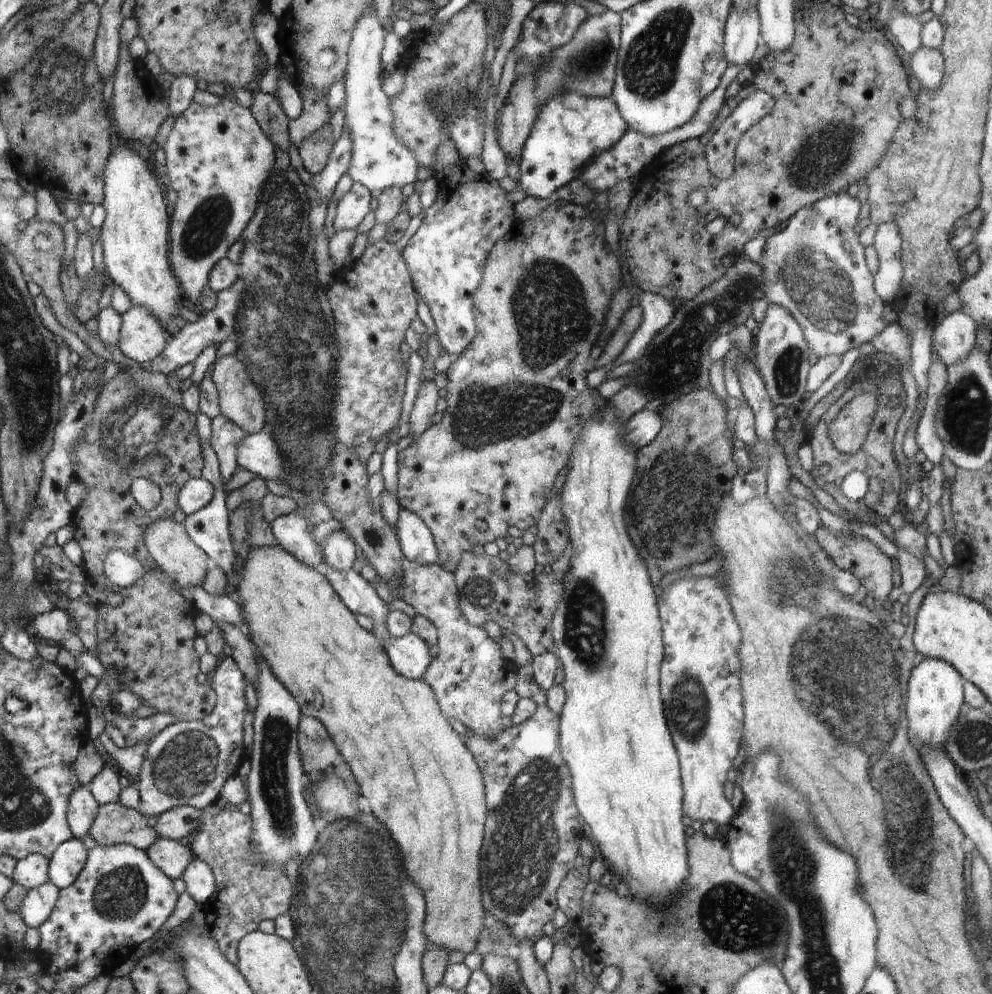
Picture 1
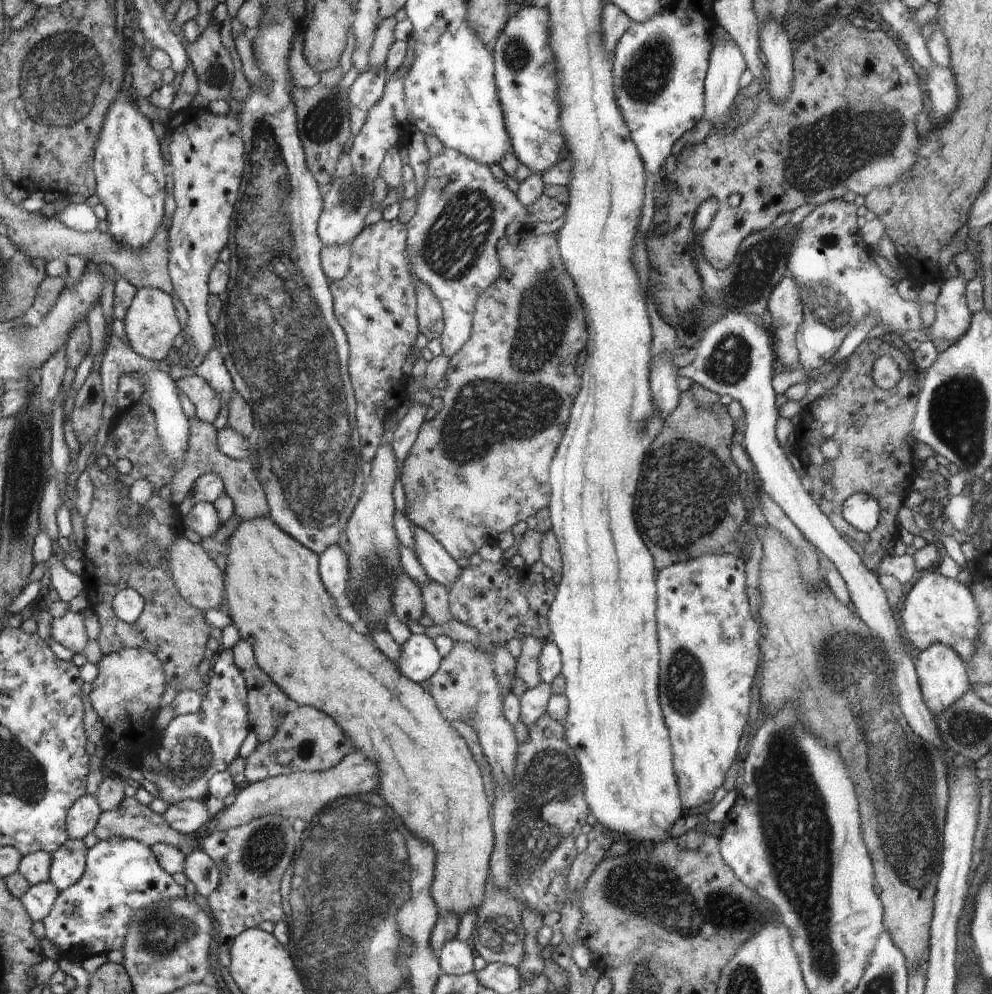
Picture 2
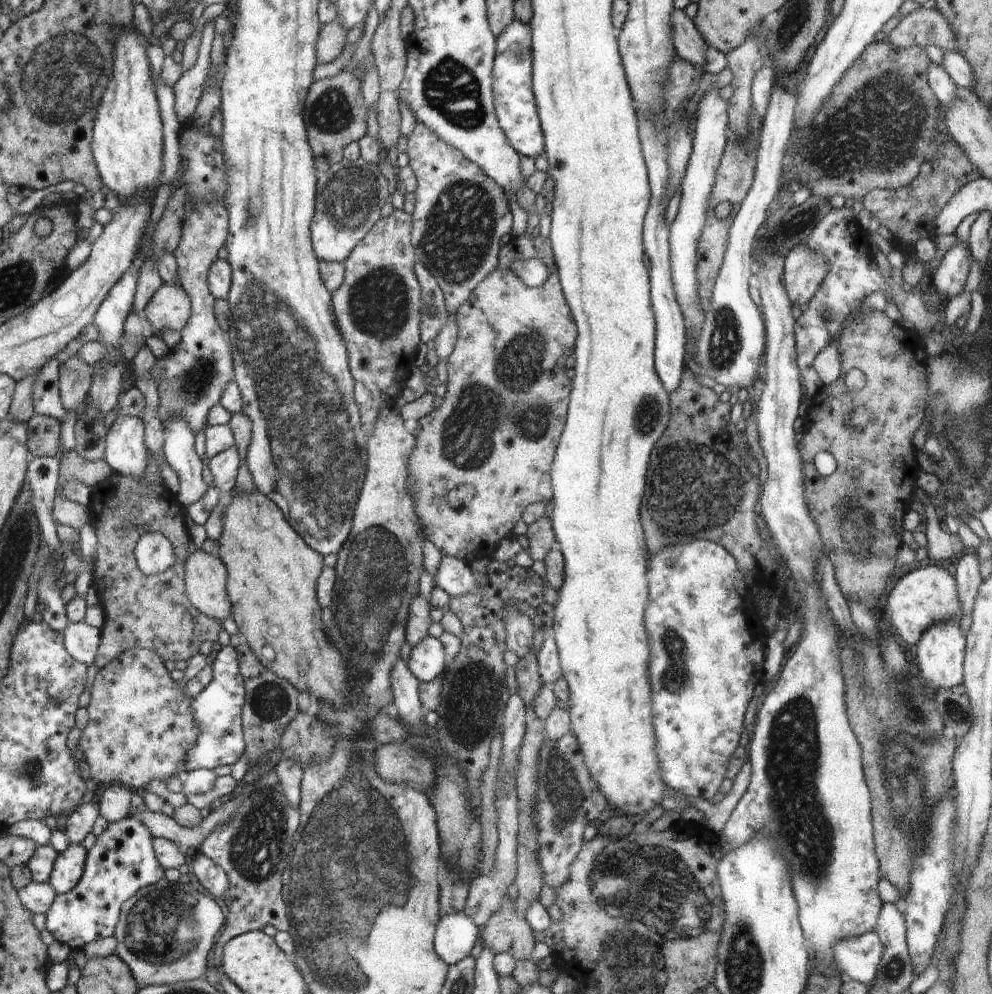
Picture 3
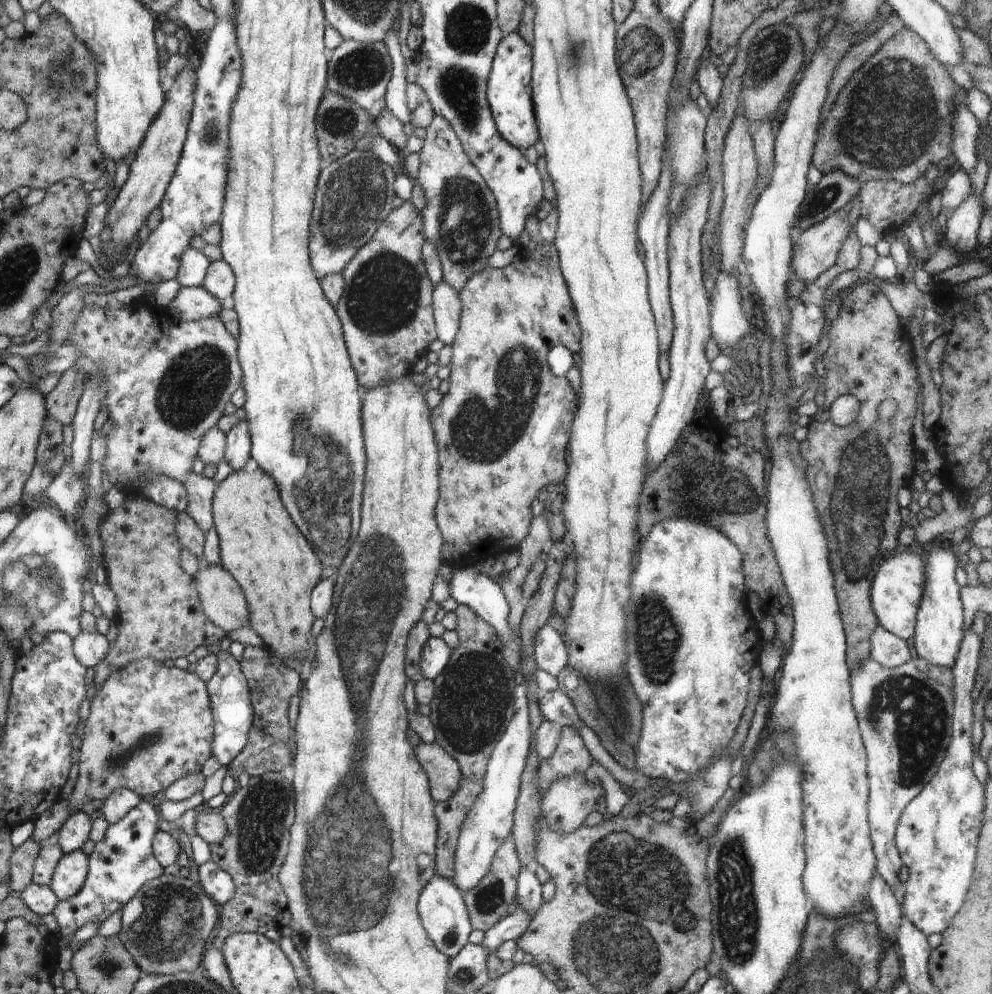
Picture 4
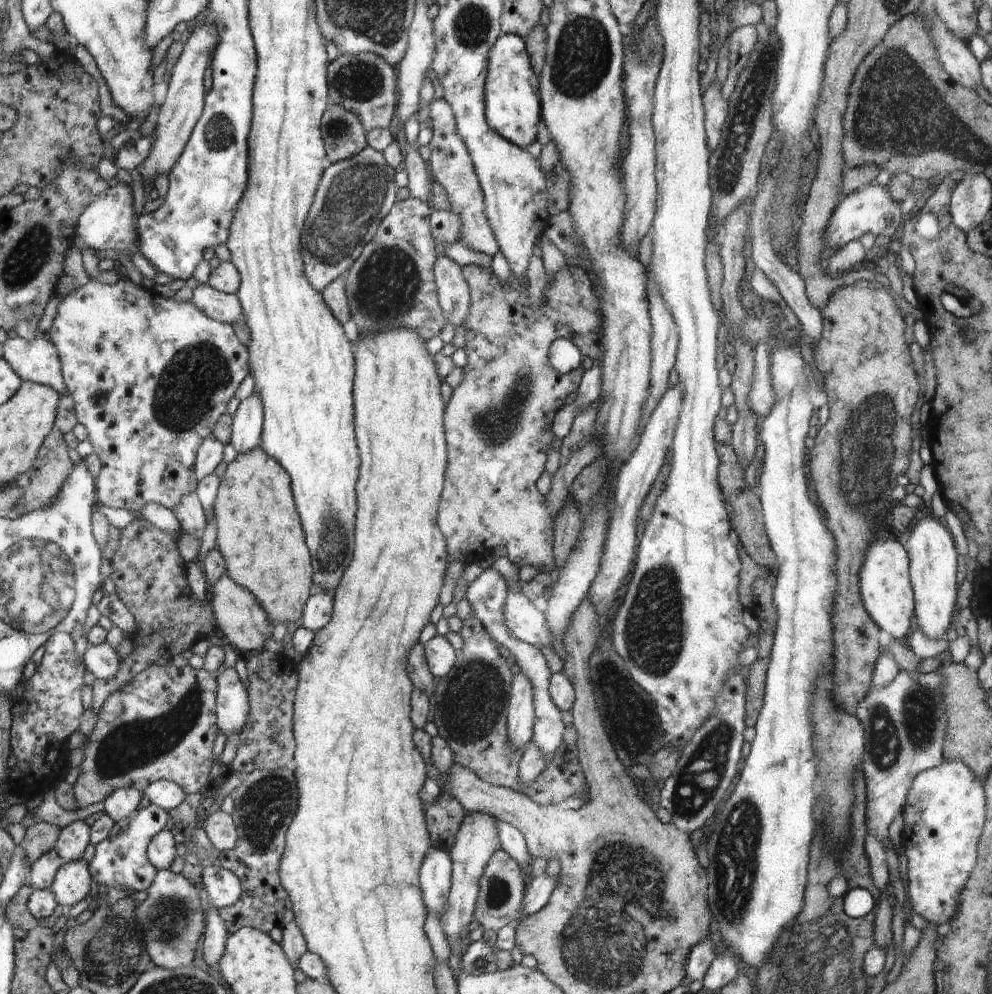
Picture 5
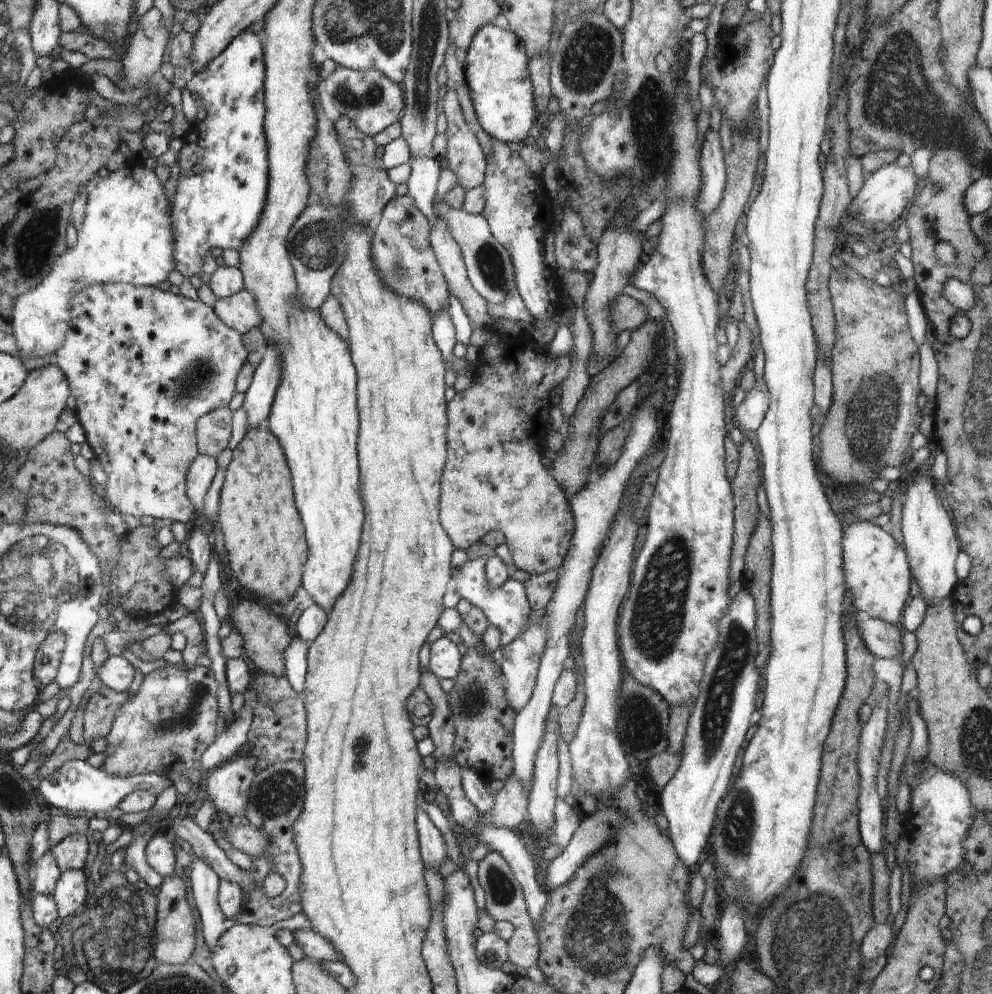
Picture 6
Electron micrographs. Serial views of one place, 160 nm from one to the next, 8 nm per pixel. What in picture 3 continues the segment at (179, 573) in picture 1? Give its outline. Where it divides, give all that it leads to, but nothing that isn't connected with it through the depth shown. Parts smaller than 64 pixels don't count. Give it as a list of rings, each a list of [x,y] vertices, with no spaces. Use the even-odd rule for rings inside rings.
[[[194,549],[188,559],[187,595],[201,613],[220,622],[231,616],[234,605],[227,595],[227,567],[219,556]]]

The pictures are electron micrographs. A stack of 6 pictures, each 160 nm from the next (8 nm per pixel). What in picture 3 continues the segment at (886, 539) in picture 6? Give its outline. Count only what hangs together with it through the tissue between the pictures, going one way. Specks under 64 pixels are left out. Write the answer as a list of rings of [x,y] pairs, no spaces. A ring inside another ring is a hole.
[[[926,566],[906,573],[882,602],[884,619],[894,634],[911,647],[918,644],[923,632],[936,623],[958,623],[963,617],[955,577],[939,566]]]

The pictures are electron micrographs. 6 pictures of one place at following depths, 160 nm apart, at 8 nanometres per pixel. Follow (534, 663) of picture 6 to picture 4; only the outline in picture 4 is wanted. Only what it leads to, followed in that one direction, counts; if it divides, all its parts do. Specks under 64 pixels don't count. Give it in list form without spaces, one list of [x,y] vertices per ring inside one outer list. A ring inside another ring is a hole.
[[[526,684],[516,685],[514,708],[502,738],[495,744],[494,754],[483,780],[483,792],[472,807],[461,828],[455,856],[453,883],[462,891],[473,889],[488,872],[495,852],[504,844],[513,829],[513,818],[521,778],[531,751],[534,731],[529,717],[529,696]]]

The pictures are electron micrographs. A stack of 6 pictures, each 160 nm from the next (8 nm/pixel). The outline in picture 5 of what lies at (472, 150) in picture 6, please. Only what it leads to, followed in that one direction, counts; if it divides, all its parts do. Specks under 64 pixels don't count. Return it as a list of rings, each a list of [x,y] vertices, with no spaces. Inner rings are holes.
[[[444,96],[433,99],[429,106],[433,136],[429,145],[430,160],[428,164],[434,181],[440,182],[448,192],[448,200],[452,204],[450,211],[460,216],[460,224],[457,225],[454,238],[462,240],[463,246],[471,251],[494,257],[495,254],[500,252],[500,244],[492,232],[491,224],[488,224],[484,212],[482,186],[479,184],[471,153],[468,152],[467,142],[464,141],[463,134],[460,133],[455,110],[444,100]]]

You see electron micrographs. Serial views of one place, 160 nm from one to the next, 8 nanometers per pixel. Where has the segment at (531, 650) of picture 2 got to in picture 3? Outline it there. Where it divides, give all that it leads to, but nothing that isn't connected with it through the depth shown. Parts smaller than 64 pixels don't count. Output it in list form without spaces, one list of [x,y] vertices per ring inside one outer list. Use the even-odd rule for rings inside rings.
[[[507,603],[505,627],[507,628],[507,648],[515,652],[518,658],[524,658],[532,650],[535,628],[531,620],[527,615],[518,613],[511,603]]]

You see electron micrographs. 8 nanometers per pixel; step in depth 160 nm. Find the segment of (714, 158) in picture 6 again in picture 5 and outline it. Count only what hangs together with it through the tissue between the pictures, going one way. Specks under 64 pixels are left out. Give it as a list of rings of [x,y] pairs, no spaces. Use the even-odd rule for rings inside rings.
[[[715,80],[704,92],[704,109],[707,110],[707,136],[710,153],[714,152],[714,148],[722,140],[721,132],[728,115],[729,102],[722,98],[720,88],[721,85]]]

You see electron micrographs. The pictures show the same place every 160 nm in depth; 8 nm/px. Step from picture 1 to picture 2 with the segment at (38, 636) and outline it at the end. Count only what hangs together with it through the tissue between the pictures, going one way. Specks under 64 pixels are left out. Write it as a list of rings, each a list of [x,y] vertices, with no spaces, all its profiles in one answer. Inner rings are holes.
[[[66,612],[62,618],[52,622],[52,638],[71,653],[82,653],[90,641],[83,620],[80,613]]]

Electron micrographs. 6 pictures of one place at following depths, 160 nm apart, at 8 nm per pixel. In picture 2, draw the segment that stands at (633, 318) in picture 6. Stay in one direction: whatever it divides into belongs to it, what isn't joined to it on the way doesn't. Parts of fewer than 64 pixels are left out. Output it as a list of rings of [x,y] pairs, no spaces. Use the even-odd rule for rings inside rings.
[[[517,227],[509,236],[500,240],[500,263],[504,268],[504,276],[480,296],[480,304],[476,304],[476,336],[468,340],[468,348],[464,352],[456,352],[449,359],[446,380],[448,386],[444,390],[444,407],[432,420],[426,420],[418,432],[414,446],[406,454],[400,468],[400,483],[406,493],[406,517],[415,527],[426,530],[443,548],[458,562],[460,569],[466,569],[468,560],[474,552],[482,548],[482,544],[496,540],[500,532],[510,530],[516,522],[526,521],[526,518],[534,516],[542,508],[551,502],[551,484],[548,484],[548,468],[551,468],[552,460],[562,442],[563,433],[567,429],[571,417],[571,407],[576,401],[580,391],[580,378],[576,376],[576,356],[588,342],[588,330],[586,330],[586,318],[584,318],[584,306],[580,302],[580,296],[576,294],[576,286],[568,270],[564,268],[564,261],[560,260],[558,231],[550,234],[536,236],[524,227]]]

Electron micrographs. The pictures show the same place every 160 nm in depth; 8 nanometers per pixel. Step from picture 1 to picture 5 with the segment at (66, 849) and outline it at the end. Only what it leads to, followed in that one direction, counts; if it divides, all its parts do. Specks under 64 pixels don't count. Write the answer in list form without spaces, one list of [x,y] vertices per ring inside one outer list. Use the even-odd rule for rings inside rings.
[[[74,860],[60,866],[50,886],[50,891],[55,897],[57,905],[69,910],[76,906],[76,902],[82,902],[82,898],[88,896],[90,890],[90,874],[88,866],[80,860]]]

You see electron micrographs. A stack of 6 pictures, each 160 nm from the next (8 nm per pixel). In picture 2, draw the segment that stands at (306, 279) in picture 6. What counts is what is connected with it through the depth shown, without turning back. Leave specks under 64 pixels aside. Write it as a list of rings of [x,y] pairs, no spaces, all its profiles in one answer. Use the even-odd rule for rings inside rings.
[[[350,172],[346,176],[333,178],[324,196],[324,211],[318,222],[318,236],[324,247],[352,244],[360,230],[365,228],[365,218],[372,208],[372,188],[374,182],[366,176]]]

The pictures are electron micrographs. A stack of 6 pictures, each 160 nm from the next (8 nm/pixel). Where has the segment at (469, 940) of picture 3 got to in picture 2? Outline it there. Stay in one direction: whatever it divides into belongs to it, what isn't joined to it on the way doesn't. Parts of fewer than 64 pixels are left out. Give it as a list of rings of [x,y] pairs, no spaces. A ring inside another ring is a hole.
[[[452,938],[450,942],[446,942],[439,953],[440,965],[444,974],[466,974],[473,972],[473,959],[476,957],[474,949],[464,940],[460,938]]]

